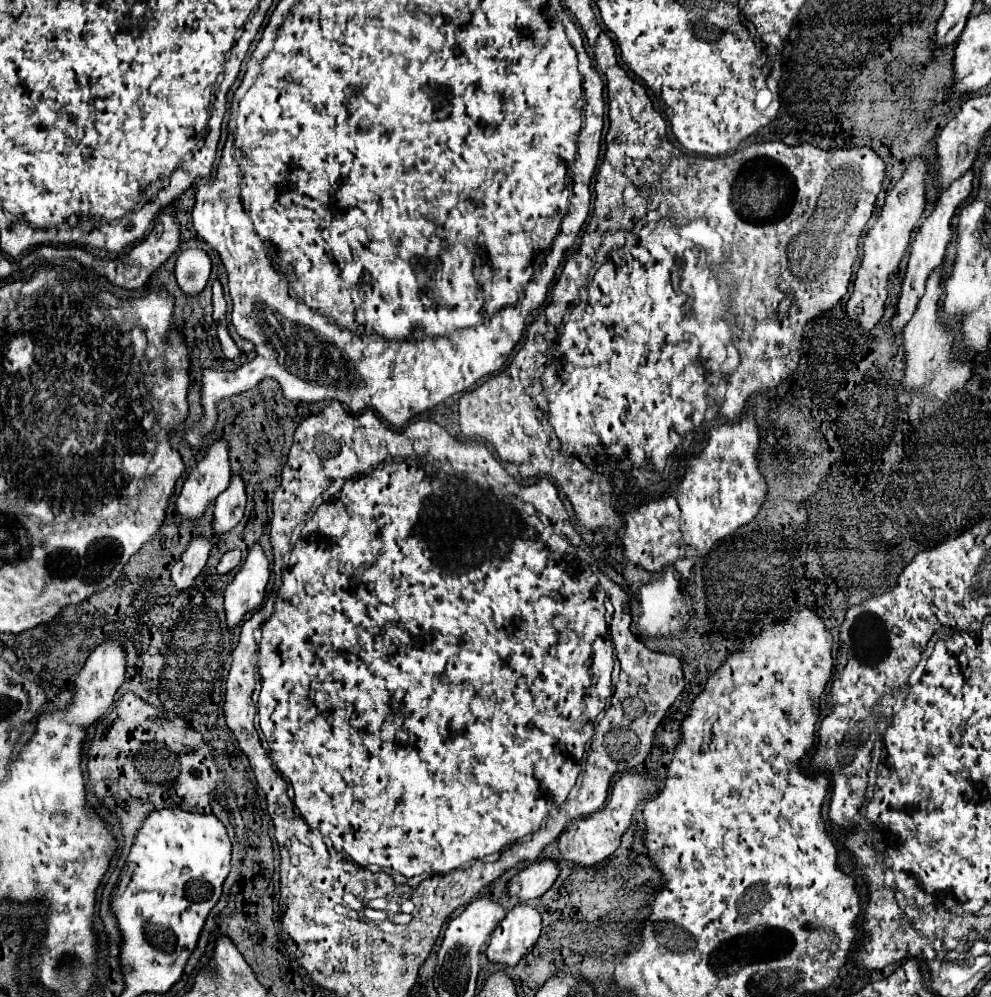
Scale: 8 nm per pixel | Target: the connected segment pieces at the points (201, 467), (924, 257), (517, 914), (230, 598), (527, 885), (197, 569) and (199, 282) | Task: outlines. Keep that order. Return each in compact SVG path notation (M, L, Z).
M217 438L209 444L207 454L187 476L183 490L177 498L177 512L195 520L199 518L207 504L219 496L231 480L231 462L229 462L229 442Z
M973 170L965 172L961 178L957 178L945 192L941 192L939 200L937 200L937 206L933 208L933 212L927 216L927 220L921 224L917 236L915 236L915 242L911 244L909 248L909 266L907 266L907 274L905 274L905 280L903 280L903 286L901 286L901 296L899 296L899 304L897 304L897 314L893 316L893 330L895 332L901 332L903 326L911 320L913 312L915 312L915 306L919 302L919 298L923 296L925 292L925 280L927 276L931 274L933 268L937 268L943 258L945 258L945 250L947 250L947 244L951 242L953 238L953 216L955 216L955 210L969 198L973 190Z
M527 904L515 906L493 930L493 936L487 946L489 962L501 966L517 966L517 962L535 946L539 932L539 912Z
M255 544L231 584L225 588L225 614L229 628L235 628L247 612L253 612L265 596L269 582L269 560L261 544Z
M537 860L525 870L521 870L517 876L513 876L511 884L519 886L519 892L517 892L519 900L529 902L543 896L553 886L557 876L559 876L559 870L555 866L555 860L547 860L547 862Z
M203 536L191 538L191 542L185 548L185 552L181 554L181 558L171 566L171 580L179 590L193 586L195 578L201 574L203 566L207 564L211 548L213 548L213 544L209 538L203 538Z
M191 248L177 256L175 278L185 294L197 294L205 288L211 274L211 260L205 250Z

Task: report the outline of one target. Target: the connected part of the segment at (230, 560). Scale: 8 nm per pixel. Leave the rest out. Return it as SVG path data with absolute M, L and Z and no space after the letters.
M239 548L229 550L229 552L221 558L221 562L217 564L217 572L219 572L219 574L227 574L227 572L231 572L233 568L237 568L239 562L241 562L241 550L239 550Z

